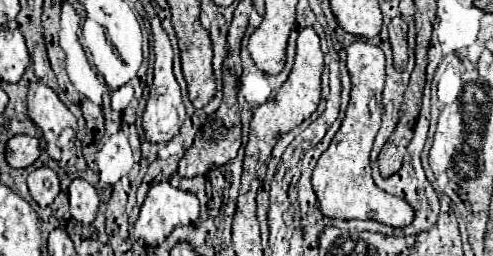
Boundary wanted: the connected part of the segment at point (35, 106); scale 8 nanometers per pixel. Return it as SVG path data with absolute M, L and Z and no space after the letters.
M41 81L33 83L27 93L27 111L33 123L43 131L43 137L47 141L47 153L51 159L61 157L59 147L59 135L71 127L77 131L77 119L75 115L61 103L57 93L43 85Z

